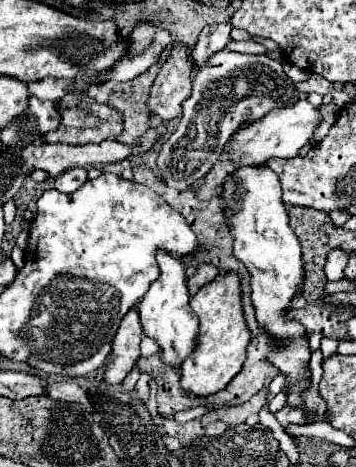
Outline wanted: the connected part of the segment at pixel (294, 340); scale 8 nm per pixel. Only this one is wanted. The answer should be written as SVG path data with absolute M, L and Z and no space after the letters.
M266 163L258 167L242 165L234 175L226 177L222 201L226 225L234 239L234 255L250 273L256 319L278 341L278 349L274 355L270 355L270 363L274 363L280 373L288 377L286 385L294 385L292 393L288 395L288 405L302 405L306 409L300 393L310 385L310 371L306 371L310 361L308 339L298 321L288 321L284 317L284 313L290 309L290 299L302 285L304 267L300 257L300 241L290 227L286 205L282 205L282 187L278 183L278 175L266 167Z

